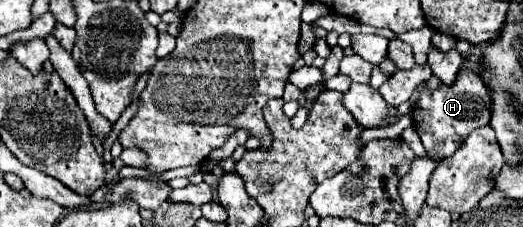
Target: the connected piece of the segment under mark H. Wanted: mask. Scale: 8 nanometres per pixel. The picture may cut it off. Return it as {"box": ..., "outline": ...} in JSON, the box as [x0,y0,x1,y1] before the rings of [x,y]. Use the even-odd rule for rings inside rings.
{"box":[412,69,490,159],"outline":[[[462,69],[458,71],[458,77],[452,87],[442,85],[432,95],[422,93],[420,101],[412,107],[412,119],[416,125],[416,131],[420,133],[420,139],[428,151],[428,155],[436,155],[438,159],[446,159],[454,155],[460,141],[464,141],[466,135],[470,135],[476,127],[490,123],[490,95],[484,87],[484,81],[478,73]],[[418,103],[424,103],[422,109],[418,109]]]}

